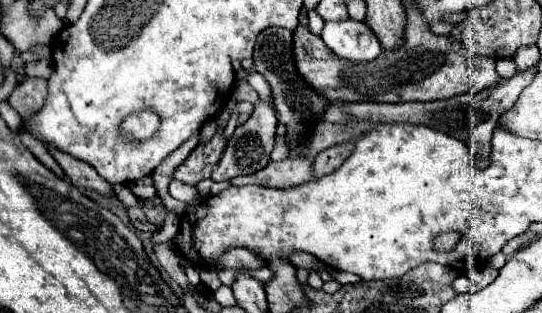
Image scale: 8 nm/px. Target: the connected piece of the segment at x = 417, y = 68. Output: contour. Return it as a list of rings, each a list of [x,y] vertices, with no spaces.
[[[408,19],[406,23],[406,39],[396,49],[384,49],[374,61],[368,63],[356,63],[342,59],[328,51],[320,35],[314,35],[306,25],[298,25],[294,31],[294,59],[300,75],[304,81],[308,81],[320,95],[324,95],[328,101],[376,101],[376,103],[408,103],[408,101],[436,101],[436,99],[450,99],[454,95],[462,93],[480,93],[484,87],[492,87],[498,81],[496,73],[496,61],[488,57],[480,57],[476,53],[470,53],[462,41],[440,37],[430,33],[424,23],[418,19]]]

